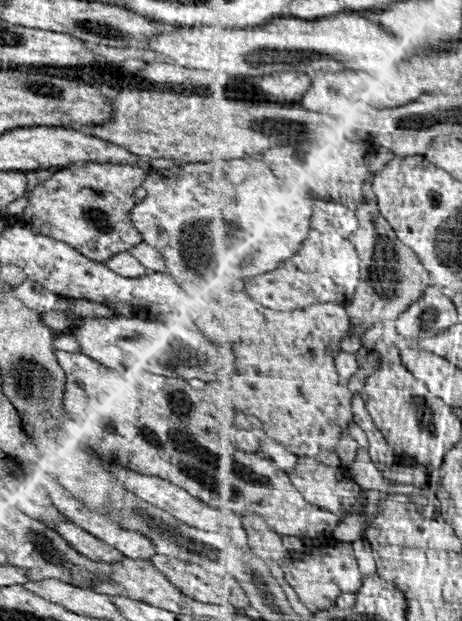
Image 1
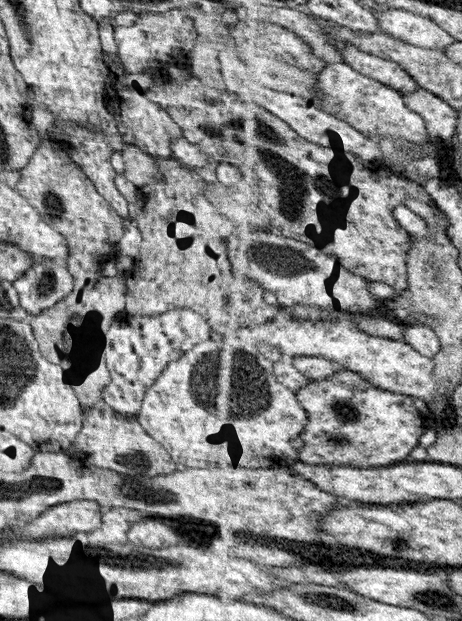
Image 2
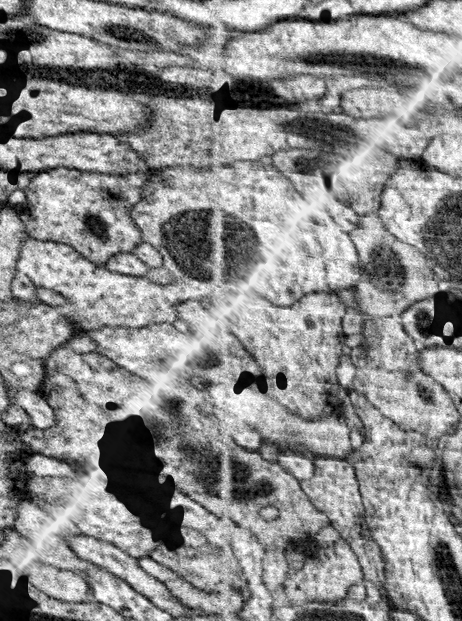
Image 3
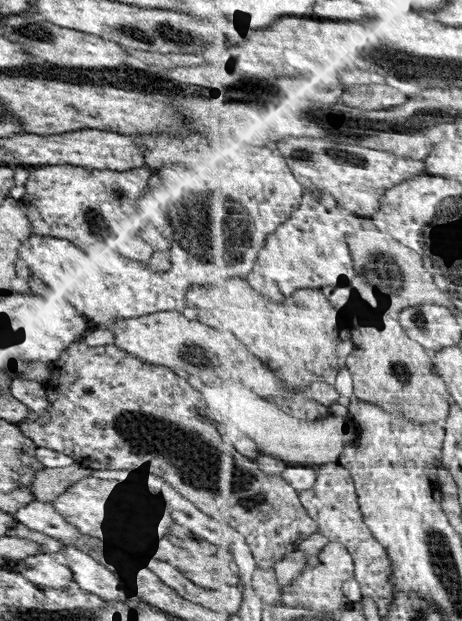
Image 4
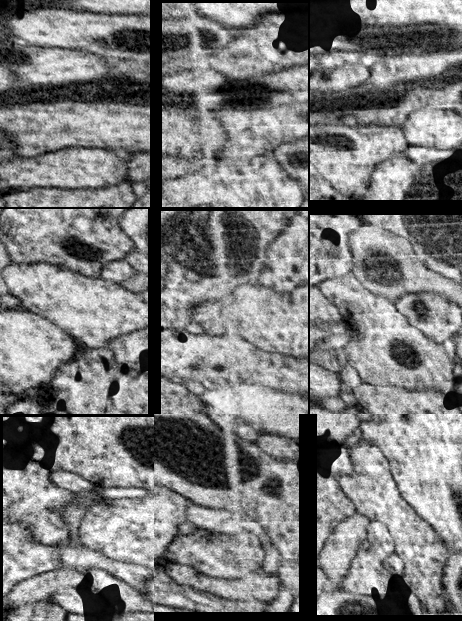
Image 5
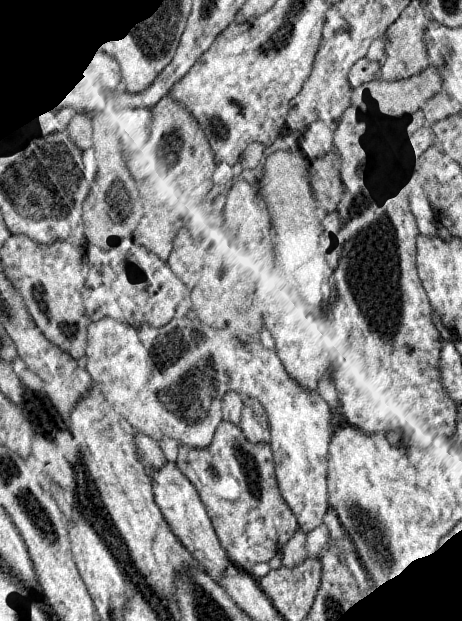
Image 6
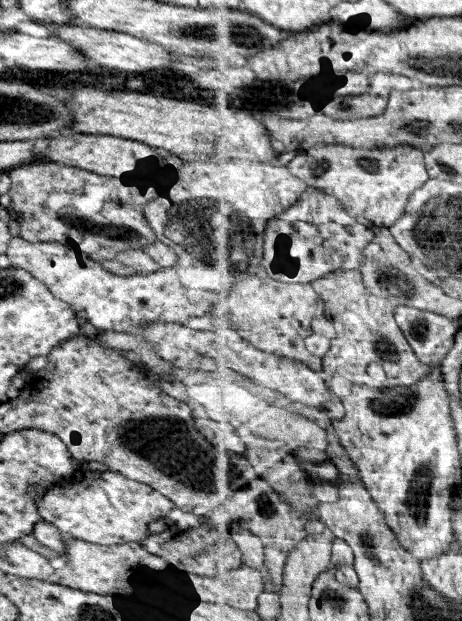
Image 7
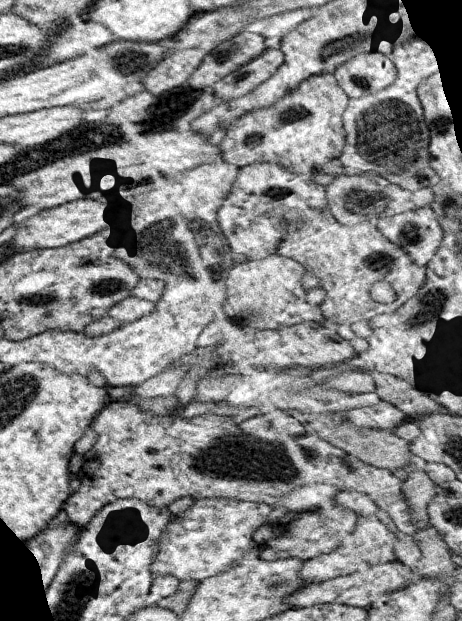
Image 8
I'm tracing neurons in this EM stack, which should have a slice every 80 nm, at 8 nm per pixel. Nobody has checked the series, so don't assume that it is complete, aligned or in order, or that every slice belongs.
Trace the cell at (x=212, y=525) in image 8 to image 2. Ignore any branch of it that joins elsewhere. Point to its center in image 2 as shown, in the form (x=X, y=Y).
(x=374, y=109)

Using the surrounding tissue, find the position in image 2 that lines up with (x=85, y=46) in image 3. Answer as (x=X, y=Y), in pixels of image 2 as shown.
(x=362, y=588)

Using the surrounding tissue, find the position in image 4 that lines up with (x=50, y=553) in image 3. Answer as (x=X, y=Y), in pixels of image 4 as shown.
(x=44, y=549)

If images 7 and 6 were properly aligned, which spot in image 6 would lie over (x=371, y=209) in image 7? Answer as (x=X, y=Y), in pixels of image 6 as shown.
(x=70, y=261)

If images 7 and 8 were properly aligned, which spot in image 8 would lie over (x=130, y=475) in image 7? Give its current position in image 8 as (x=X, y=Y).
(x=217, y=501)

